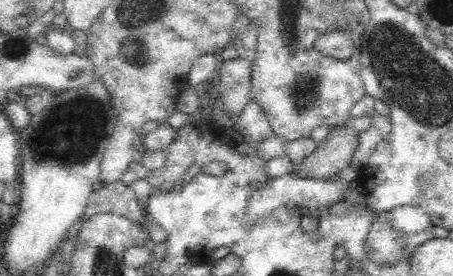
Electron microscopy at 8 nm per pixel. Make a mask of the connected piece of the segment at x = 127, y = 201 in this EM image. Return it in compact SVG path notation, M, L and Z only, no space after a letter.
M123 180L115 183L103 183L100 189L93 191L83 219L101 212L117 213L132 222L142 224L147 219L137 201L137 196L132 193L130 185L124 184Z

